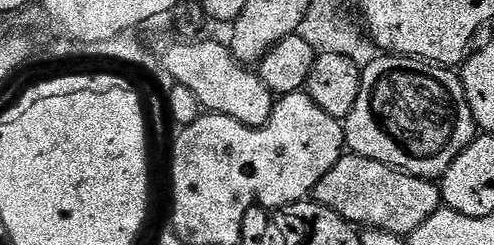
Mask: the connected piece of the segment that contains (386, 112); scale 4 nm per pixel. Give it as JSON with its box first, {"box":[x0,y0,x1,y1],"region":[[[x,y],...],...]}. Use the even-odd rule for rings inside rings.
{"box":[343,54,475,177],"region":[[[381,54],[377,61],[364,65],[355,110],[343,122],[345,146],[350,153],[375,159],[412,176],[440,177],[475,139],[471,106],[465,97],[461,77],[452,67],[442,66],[415,56]]]}

